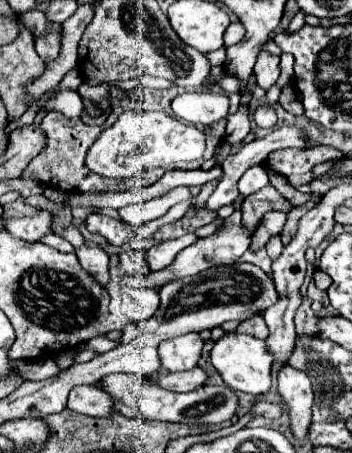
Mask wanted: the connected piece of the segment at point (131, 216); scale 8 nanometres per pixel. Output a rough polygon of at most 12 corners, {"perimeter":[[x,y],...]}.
{"perimeter":[[181,186],[163,198],[119,208],[121,220],[143,226],[161,218],[173,204],[189,202]]}

